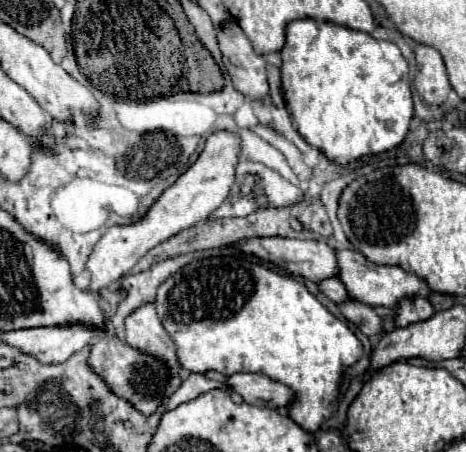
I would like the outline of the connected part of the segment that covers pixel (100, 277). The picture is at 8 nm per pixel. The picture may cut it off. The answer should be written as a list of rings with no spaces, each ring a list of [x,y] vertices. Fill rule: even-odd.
[[[214,132],[208,140],[204,150],[200,152],[198,160],[172,184],[168,186],[158,200],[148,208],[144,218],[126,226],[112,226],[94,246],[86,268],[92,272],[92,282],[88,290],[100,292],[114,282],[118,282],[124,274],[132,270],[132,266],[156,244],[172,238],[174,234],[192,228],[200,220],[212,216],[212,212],[226,200],[230,194],[230,186],[234,184],[234,170],[238,164],[240,154],[240,140],[232,132]]]

